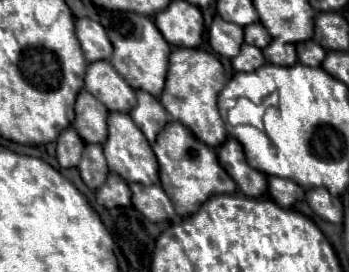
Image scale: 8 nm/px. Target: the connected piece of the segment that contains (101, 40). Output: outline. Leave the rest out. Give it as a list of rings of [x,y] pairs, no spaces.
[[[88,17],[76,19],[76,37],[90,63],[100,61],[100,59],[110,59],[112,43],[100,23],[96,23]]]

